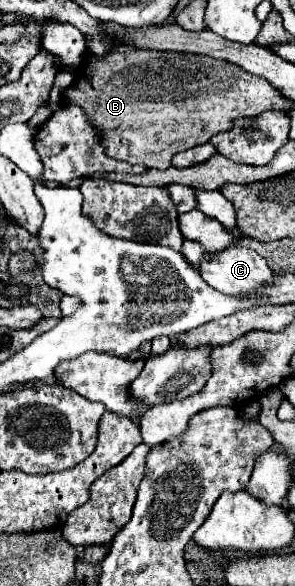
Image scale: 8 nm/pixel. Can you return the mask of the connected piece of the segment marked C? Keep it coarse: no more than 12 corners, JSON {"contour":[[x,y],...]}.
{"contour":[[256,251],[208,253],[198,271],[222,293],[246,295],[274,277]]}

